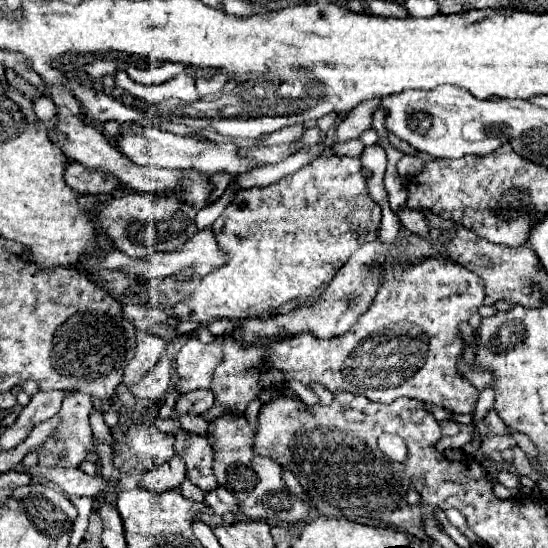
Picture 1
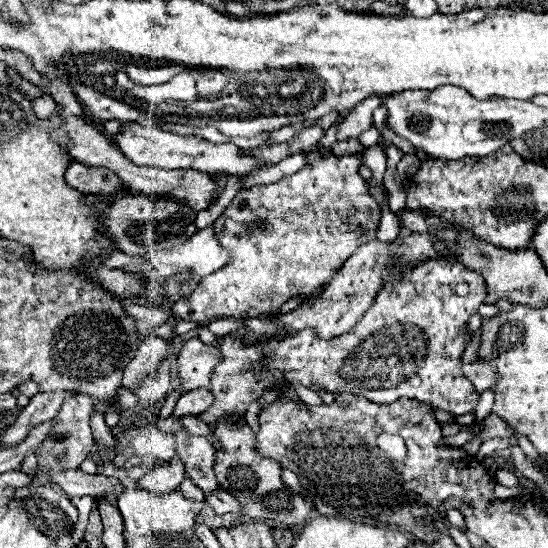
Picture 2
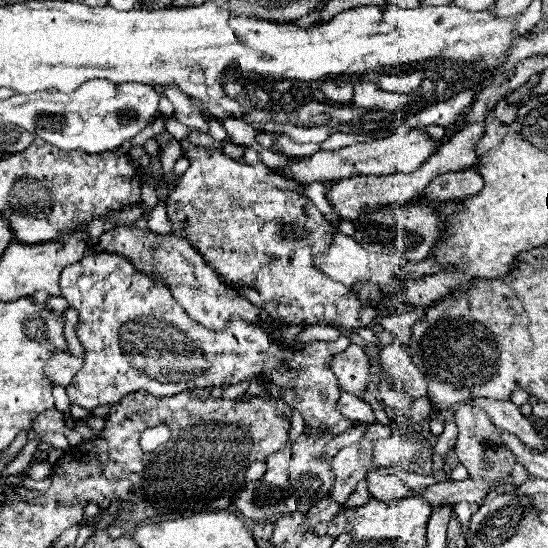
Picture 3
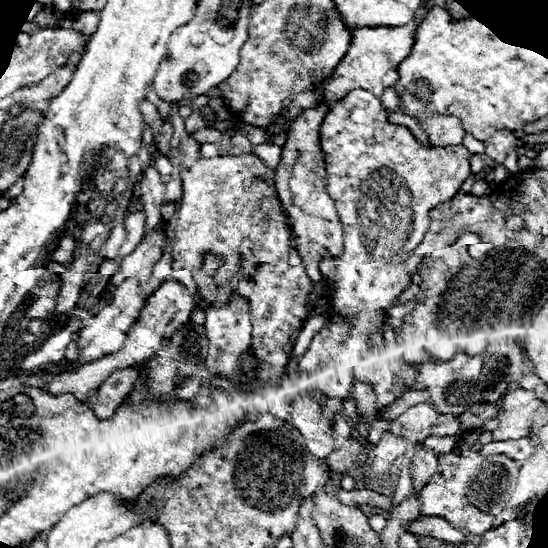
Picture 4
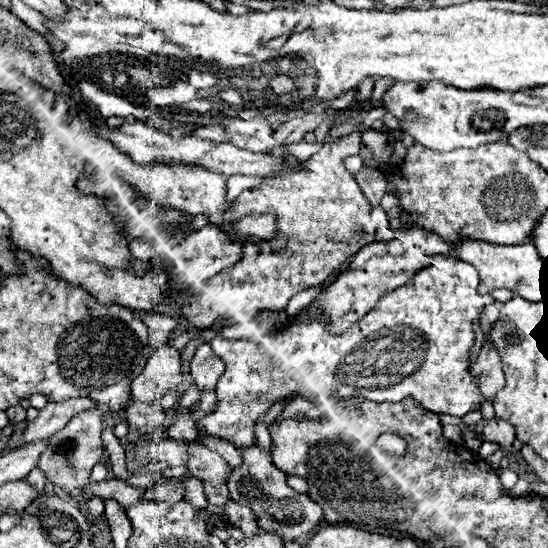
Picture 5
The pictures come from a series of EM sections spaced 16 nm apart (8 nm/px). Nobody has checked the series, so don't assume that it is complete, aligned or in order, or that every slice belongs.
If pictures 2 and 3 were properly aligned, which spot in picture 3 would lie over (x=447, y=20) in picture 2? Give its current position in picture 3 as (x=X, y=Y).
(x=99, y=13)

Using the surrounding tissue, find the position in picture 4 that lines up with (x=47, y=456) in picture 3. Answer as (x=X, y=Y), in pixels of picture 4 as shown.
(x=530, y=158)

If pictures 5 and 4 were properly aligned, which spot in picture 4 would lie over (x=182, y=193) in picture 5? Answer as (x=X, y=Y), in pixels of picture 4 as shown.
(x=164, y=322)

